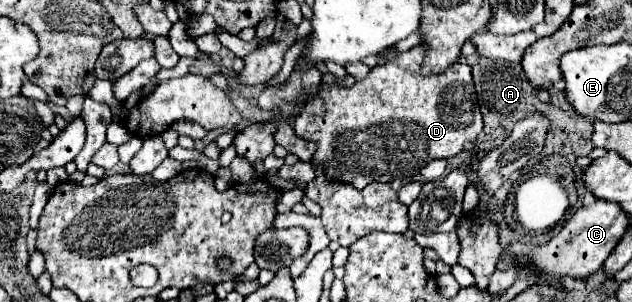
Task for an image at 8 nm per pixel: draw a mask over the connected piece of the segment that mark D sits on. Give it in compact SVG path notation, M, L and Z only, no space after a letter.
M419 44L407 52L401 52L395 60L375 66L365 80L355 82L349 88L321 84L319 92L311 96L311 100L307 100L307 104L295 120L293 130L301 138L317 142L313 164L325 166L327 178L349 182L355 188L365 188L369 182L375 180L391 182L399 178L407 182L413 176L417 176L427 162L435 158L457 156L463 150L465 142L473 142L481 134L483 120L469 64L453 64L443 74L423 76L421 64L427 50L429 48L425 44Z

